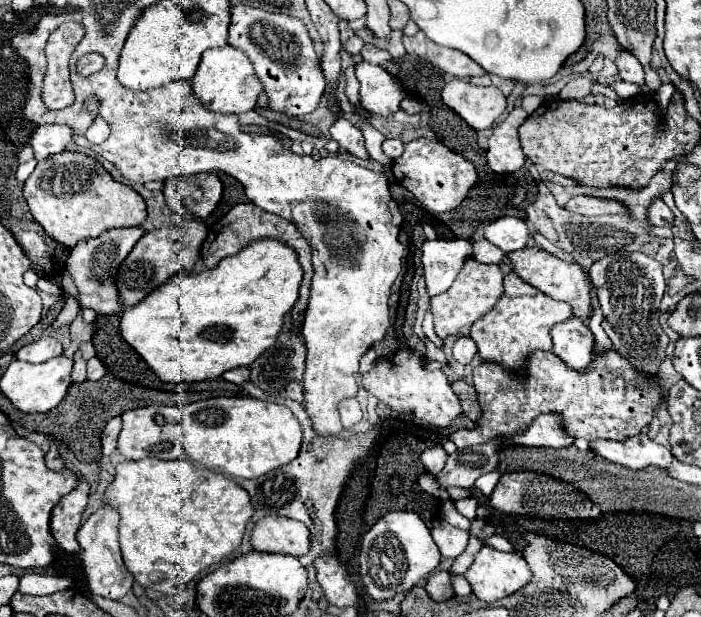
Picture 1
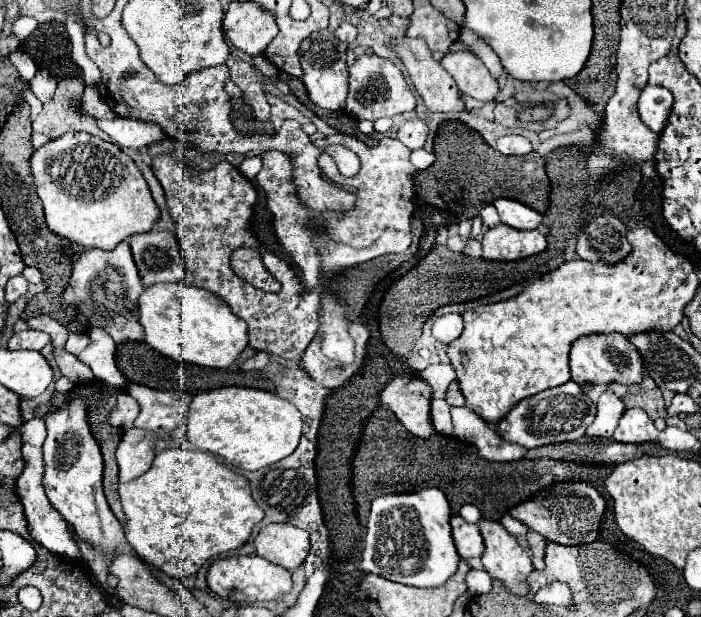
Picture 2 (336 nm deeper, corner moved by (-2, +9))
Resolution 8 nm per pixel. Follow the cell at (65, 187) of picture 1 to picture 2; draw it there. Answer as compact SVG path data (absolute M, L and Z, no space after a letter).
M65 133L63 137L45 143L43 147L35 149L31 155L31 173L33 173L39 199L45 209L47 227L53 233L69 241L75 241L83 247L97 247L97 249L111 251L123 239L149 231L153 223L159 219L159 207L155 205L149 185L143 179L135 161L129 155L125 155L115 143L103 141L95 135Z

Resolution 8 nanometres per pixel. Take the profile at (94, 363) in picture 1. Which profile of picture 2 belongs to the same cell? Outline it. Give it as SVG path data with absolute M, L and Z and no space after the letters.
M71 333L69 339L67 339L67 343L65 343L65 349L67 349L69 353L77 355L77 353L81 353L83 349L87 349L87 345L89 345L89 335L87 335L87 333Z

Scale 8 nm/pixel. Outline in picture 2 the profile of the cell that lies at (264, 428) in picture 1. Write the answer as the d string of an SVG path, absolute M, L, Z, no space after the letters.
M221 387L203 391L193 399L187 433L191 445L199 451L213 453L243 471L257 471L285 459L297 449L301 425L299 409L273 393L247 387Z

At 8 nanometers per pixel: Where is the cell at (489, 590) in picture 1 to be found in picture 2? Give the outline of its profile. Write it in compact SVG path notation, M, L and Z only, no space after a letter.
M481 519L477 525L485 541L485 551L481 555L485 571L493 579L499 579L511 595L527 597L527 577L533 571L529 551L521 547L501 523Z

